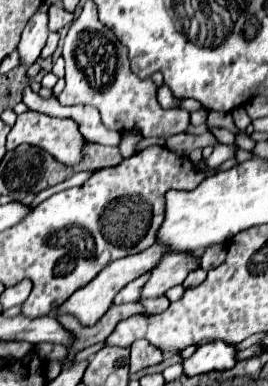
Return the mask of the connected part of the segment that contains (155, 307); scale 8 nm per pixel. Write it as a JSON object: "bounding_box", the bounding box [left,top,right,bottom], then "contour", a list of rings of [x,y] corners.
{"bounding_box":[142,295,170,315],"contour":[[[162,295],[162,297],[154,297],[154,299],[142,299],[142,305],[148,309],[150,315],[158,315],[158,313],[162,313],[162,311],[168,309],[170,301]]]}

